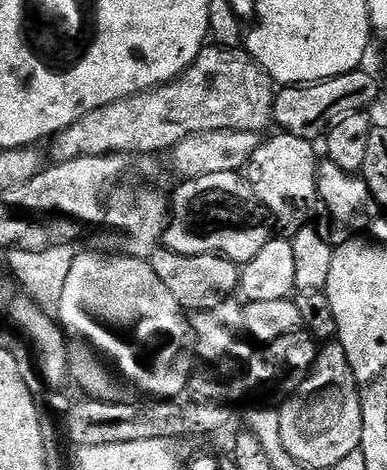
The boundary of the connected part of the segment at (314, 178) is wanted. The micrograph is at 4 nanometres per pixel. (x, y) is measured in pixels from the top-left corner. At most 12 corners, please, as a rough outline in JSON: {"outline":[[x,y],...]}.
{"outline":[[259,141],[248,181],[283,235],[319,213],[314,142]]}

